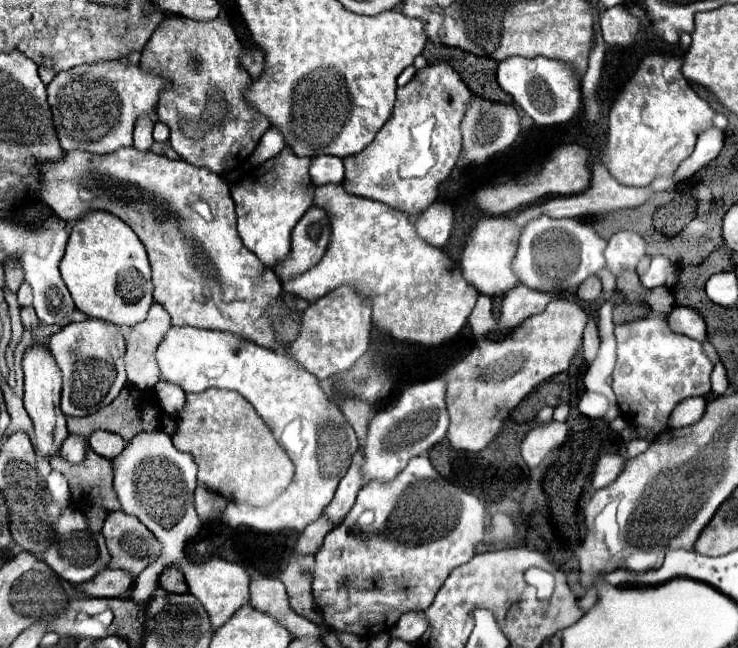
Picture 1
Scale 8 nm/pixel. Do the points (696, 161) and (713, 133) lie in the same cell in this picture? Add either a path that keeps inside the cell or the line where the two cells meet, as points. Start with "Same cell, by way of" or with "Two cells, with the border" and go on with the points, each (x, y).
Same cell, by way of (704, 147)

